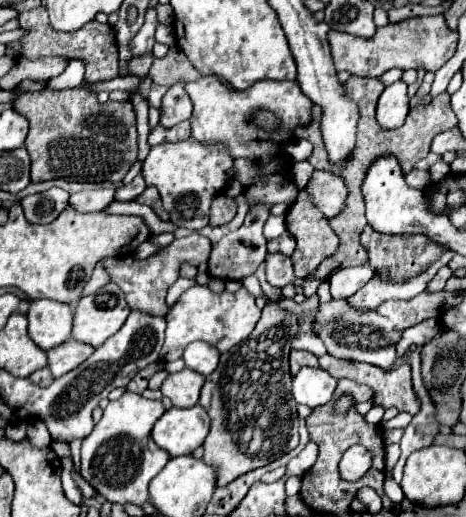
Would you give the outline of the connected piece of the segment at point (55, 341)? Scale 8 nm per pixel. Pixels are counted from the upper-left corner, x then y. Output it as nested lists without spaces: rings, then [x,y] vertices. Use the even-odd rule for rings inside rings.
[[[33,300],[27,312],[27,320],[29,336],[41,350],[55,348],[71,336],[73,312],[69,304],[53,300]]]

